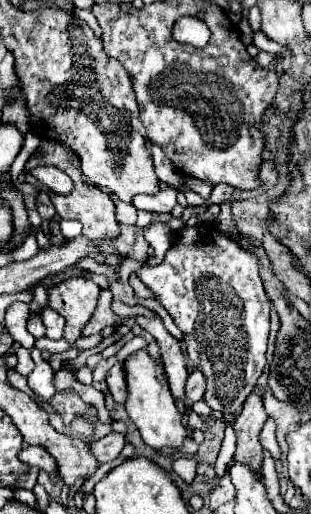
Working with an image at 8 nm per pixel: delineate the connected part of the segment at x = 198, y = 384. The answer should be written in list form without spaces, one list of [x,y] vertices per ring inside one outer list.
[[[195,370],[187,380],[187,398],[191,402],[197,402],[203,398],[203,394],[205,394],[205,376],[201,370]]]

